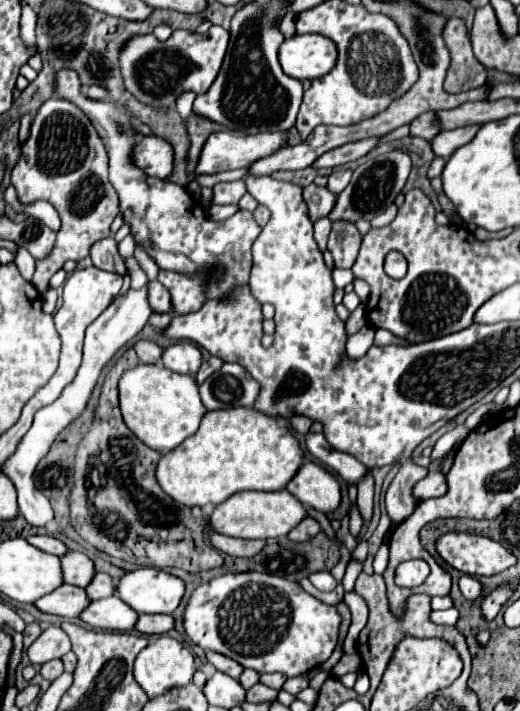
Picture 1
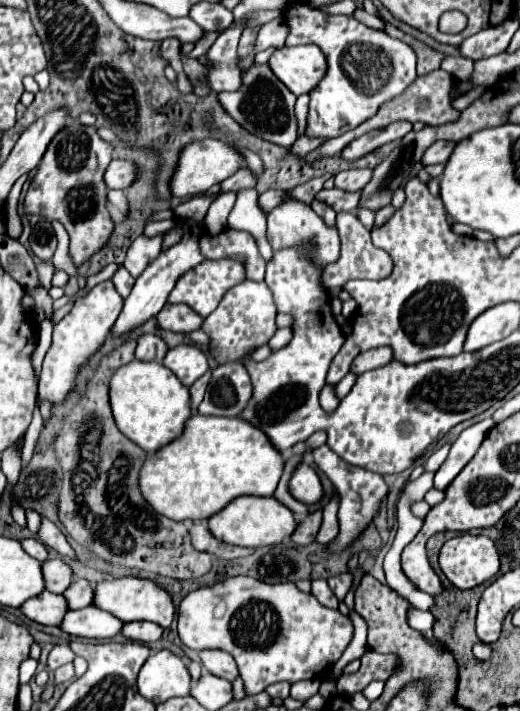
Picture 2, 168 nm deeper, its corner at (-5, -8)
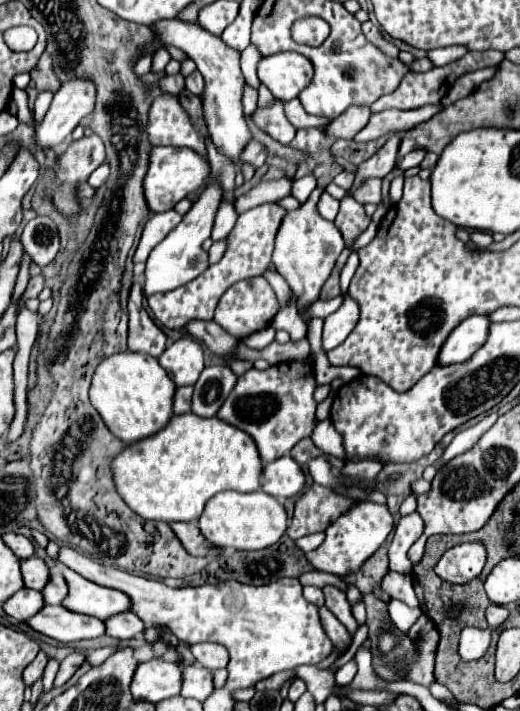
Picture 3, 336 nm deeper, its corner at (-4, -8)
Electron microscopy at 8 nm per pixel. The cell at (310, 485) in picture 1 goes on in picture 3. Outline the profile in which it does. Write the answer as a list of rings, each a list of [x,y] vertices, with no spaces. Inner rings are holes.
[[[279,457],[279,461],[263,465],[261,475],[263,475],[259,477],[261,489],[277,499],[297,495],[305,487],[303,471],[291,457]]]

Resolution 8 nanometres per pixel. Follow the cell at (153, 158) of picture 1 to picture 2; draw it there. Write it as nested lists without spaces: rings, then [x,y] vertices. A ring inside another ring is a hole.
[[[114,159],[104,173],[108,189],[128,189],[136,179],[138,179],[138,165],[128,159]]]

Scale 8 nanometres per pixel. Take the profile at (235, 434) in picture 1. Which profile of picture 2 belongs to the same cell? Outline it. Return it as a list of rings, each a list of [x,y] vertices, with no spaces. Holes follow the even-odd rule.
[[[196,415],[186,423],[184,435],[172,445],[166,445],[158,453],[148,455],[140,471],[140,489],[144,499],[160,513],[174,521],[200,521],[210,519],[216,511],[222,511],[232,499],[240,495],[274,495],[284,471],[284,457],[272,449],[262,429],[246,423],[242,417],[204,417]]]

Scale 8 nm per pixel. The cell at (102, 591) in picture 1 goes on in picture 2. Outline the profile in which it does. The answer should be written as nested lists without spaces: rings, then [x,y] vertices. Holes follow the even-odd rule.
[[[86,579],[74,581],[66,591],[64,597],[68,599],[68,607],[70,609],[84,609],[88,605],[92,605],[92,583]]]

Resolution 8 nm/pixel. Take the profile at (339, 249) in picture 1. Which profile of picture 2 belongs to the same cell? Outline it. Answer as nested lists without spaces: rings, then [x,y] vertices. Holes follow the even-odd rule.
[[[340,213],[336,217],[336,229],[340,235],[340,257],[336,263],[328,265],[322,275],[322,283],[326,289],[342,287],[350,279],[384,279],[392,271],[392,259],[386,251],[378,249],[370,241],[370,231],[364,229],[364,225],[358,221],[354,213]]]

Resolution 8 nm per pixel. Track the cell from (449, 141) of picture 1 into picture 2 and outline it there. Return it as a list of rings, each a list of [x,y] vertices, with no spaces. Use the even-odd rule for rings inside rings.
[[[436,141],[434,145],[428,147],[428,151],[422,157],[424,165],[434,165],[434,163],[446,163],[452,155],[452,151],[456,149],[456,143],[450,141]]]

